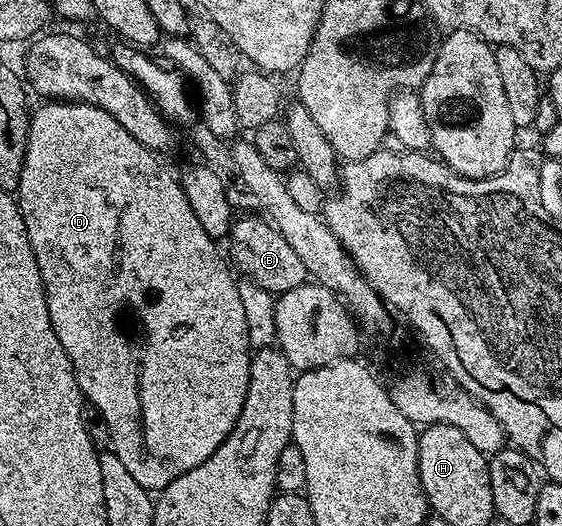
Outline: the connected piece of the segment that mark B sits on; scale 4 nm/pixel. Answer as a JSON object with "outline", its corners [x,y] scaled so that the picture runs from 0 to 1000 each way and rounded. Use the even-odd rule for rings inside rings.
{"outline":[[[438,413],[415,418],[406,445],[411,485],[407,490],[425,517],[432,515],[431,523],[440,532],[464,546],[466,551],[479,553],[488,565],[502,561],[512,549],[527,549],[534,540],[546,536],[548,525],[541,511],[541,496],[534,496],[534,487],[523,479],[520,466],[512,466],[505,451],[498,451],[498,443],[479,420],[466,413],[431,414]]]}

